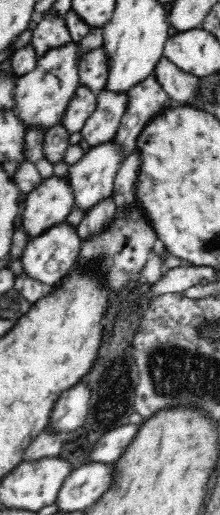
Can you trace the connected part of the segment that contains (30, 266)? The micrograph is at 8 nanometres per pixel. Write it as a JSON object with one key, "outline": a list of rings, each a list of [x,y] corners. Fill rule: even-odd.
{"outline":[[[63,221],[27,243],[21,258],[19,258],[23,273],[28,278],[38,280],[47,289],[50,289],[59,284],[62,278],[75,266],[81,247],[82,242],[77,235],[76,228]]]}

